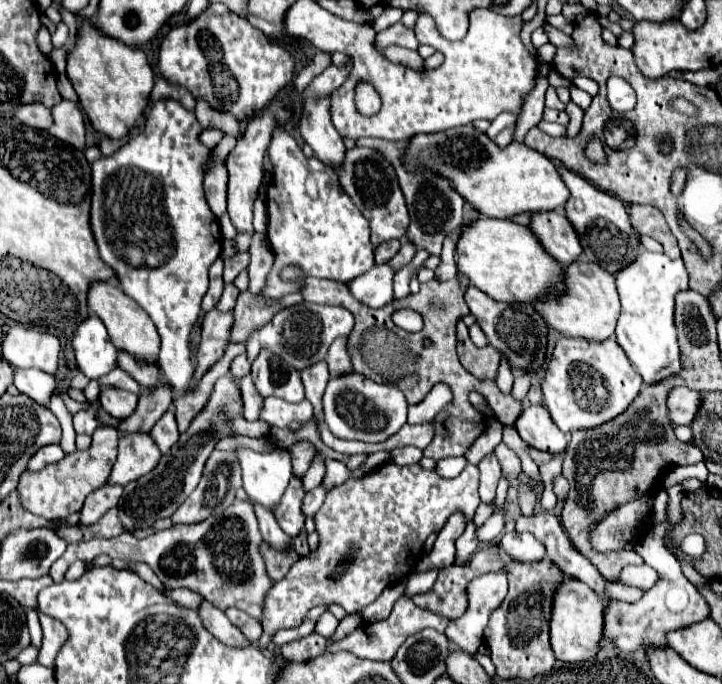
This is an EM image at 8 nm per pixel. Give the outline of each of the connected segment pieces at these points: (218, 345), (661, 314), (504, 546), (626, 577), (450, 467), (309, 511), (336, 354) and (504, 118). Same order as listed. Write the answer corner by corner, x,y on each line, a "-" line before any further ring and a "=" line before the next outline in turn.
216,309
206,313
202,321
202,341
196,353
196,369
194,369
196,383
224,355
230,337
230,325
232,313
218,313
=
642,251
630,265
616,273
622,313
616,325
616,341
638,369
646,385
652,385
680,369
680,349
674,327
674,295
688,289
688,273
682,259
668,259
662,253
=
504,533
496,545
514,561
532,563
542,561
546,555
546,549
542,549
542,543
532,533
=
628,565
620,573
622,583
642,587
642,589
650,589
656,579
658,579
656,571
652,567
648,567
648,565
=
454,457
454,459
440,459
434,467
434,471
442,477
442,479
454,479
460,475
460,471
466,467
466,459
464,457
=
316,487
316,489
308,491
306,497
304,497
304,503
302,503
302,513
306,517
316,515
318,509
322,507
322,503
324,503
324,495
326,495
326,489
322,489
322,487
=
338,339
330,345
328,349
328,357
326,357
326,363
330,367
330,377
342,377
352,373
352,365
350,365
350,357
346,353
346,339
=
500,113
500,115
492,121
492,125
490,125
490,129
486,131
486,135
488,135
488,137
496,137
504,127
512,125
514,121
516,121
514,115
510,115
510,113

